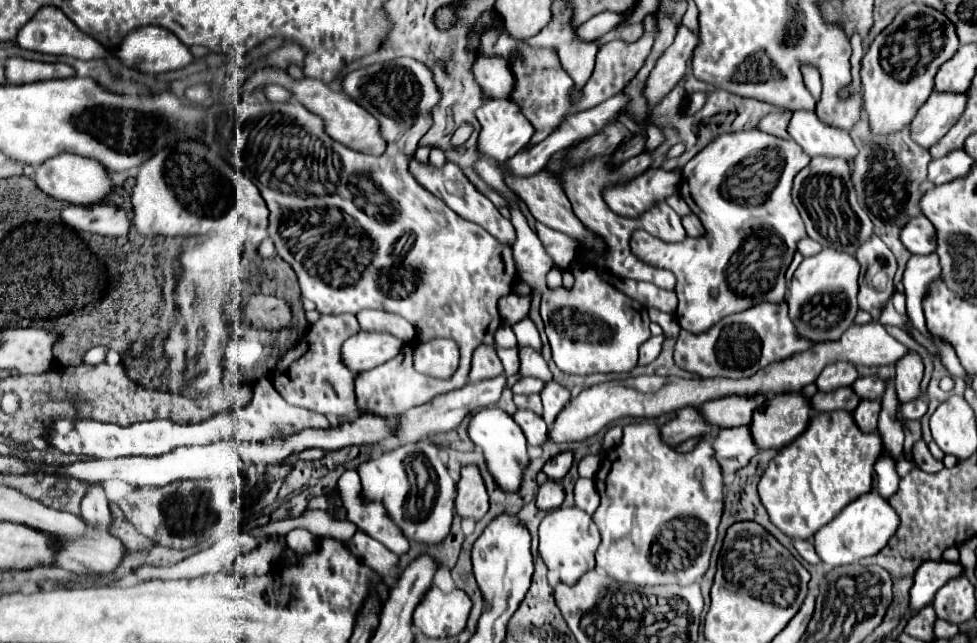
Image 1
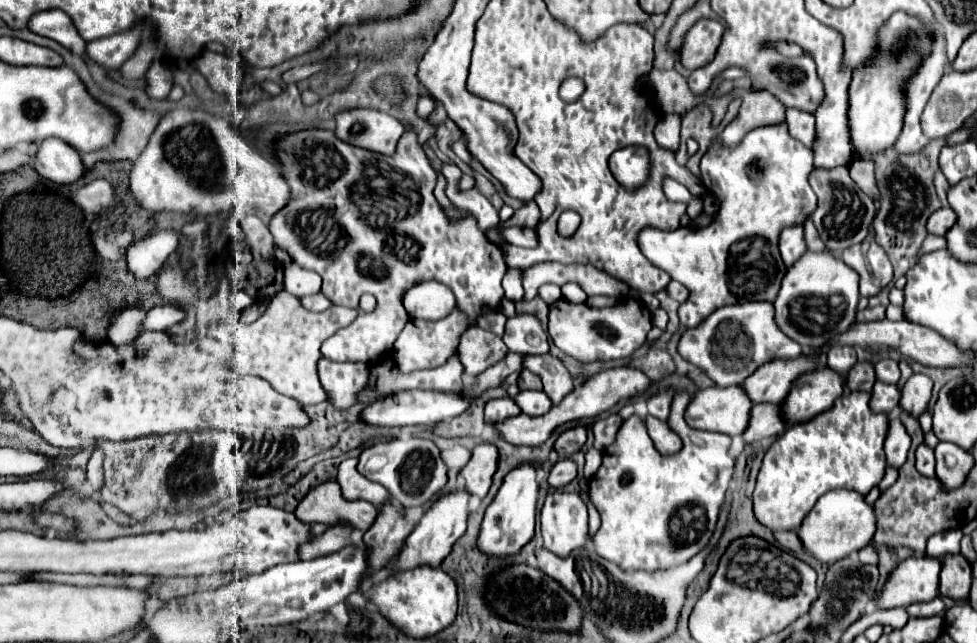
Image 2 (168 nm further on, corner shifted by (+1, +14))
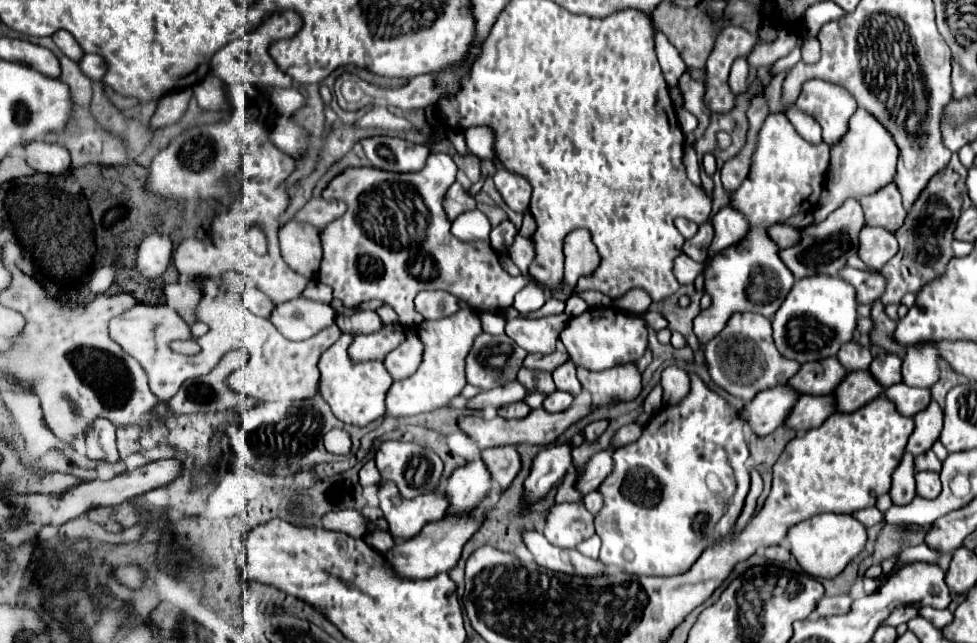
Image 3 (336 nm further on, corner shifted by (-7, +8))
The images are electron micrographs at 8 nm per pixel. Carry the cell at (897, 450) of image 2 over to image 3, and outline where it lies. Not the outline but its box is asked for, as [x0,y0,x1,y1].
[890,452,916,504]

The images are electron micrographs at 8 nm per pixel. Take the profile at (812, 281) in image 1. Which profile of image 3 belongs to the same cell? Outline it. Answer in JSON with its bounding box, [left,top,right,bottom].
[774,274,858,364]

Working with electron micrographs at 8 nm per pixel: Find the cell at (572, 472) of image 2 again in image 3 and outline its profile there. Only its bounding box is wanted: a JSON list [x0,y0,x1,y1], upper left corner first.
[574,450,614,496]

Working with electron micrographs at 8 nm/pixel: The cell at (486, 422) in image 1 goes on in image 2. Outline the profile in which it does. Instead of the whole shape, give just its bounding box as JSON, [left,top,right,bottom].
[484,398,522,422]

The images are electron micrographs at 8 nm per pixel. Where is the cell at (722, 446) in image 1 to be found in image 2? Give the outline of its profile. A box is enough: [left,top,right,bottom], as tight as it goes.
[744,404,786,442]

